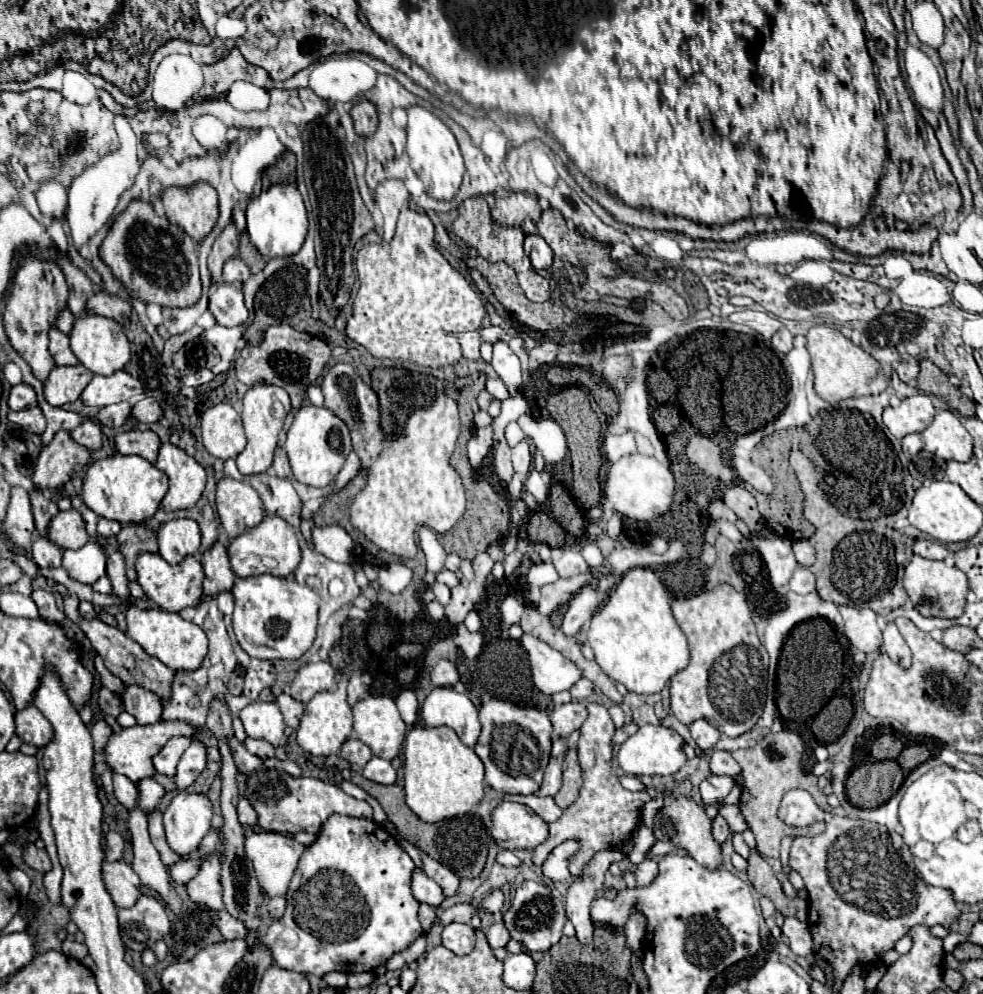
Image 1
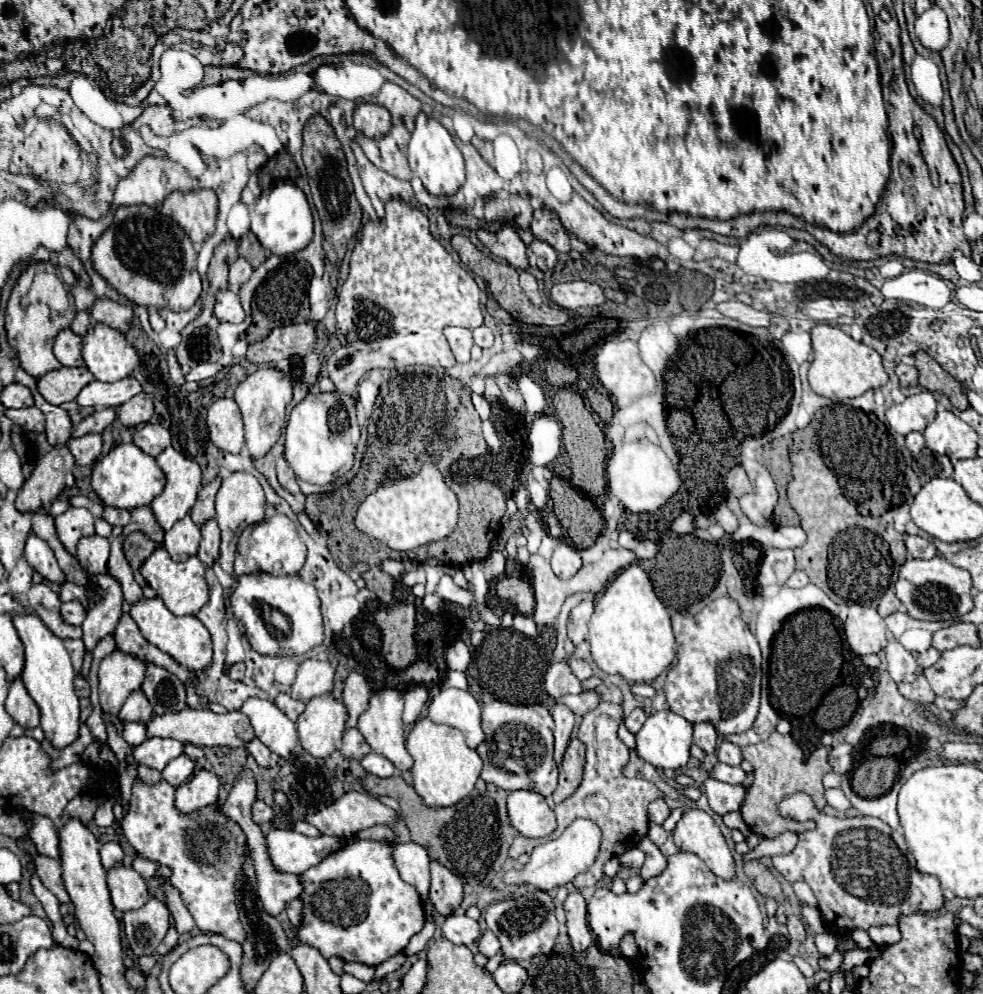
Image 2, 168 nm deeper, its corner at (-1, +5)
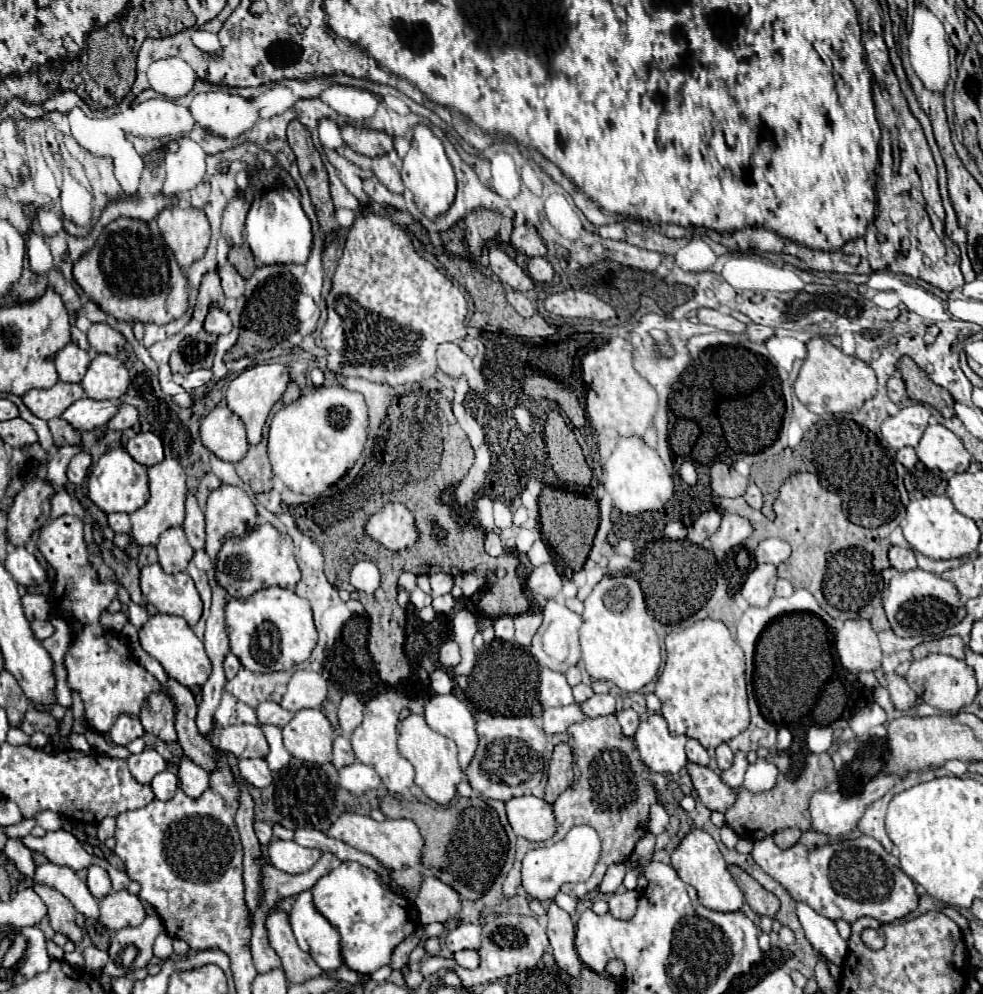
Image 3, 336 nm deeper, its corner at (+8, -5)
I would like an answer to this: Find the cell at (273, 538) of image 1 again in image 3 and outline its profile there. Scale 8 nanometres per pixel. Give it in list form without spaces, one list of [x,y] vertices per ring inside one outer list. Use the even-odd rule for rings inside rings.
[[[271,523],[255,525],[245,535],[227,539],[217,555],[215,581],[227,591],[229,597],[235,597],[235,599],[247,599],[255,591],[267,589],[273,585],[293,591],[299,577],[301,575],[295,561],[295,547],[291,537],[287,533],[277,531]]]

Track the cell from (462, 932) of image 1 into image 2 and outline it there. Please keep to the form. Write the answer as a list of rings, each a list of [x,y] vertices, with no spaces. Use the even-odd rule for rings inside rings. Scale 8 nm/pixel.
[[[452,913],[442,923],[442,935],[454,945],[470,947],[478,941],[480,927],[478,927],[478,921],[466,917],[464,913]]]

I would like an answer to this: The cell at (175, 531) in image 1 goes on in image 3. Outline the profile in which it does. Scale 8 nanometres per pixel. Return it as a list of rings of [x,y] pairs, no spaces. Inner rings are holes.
[[[181,527],[167,529],[157,543],[157,551],[159,551],[159,563],[163,571],[171,575],[185,571],[187,563],[193,557],[193,547],[189,545],[185,531]]]

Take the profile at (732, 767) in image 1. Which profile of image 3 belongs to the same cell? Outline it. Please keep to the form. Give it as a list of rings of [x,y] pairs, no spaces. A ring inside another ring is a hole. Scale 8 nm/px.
[[[721,743],[715,753],[717,753],[715,759],[717,759],[717,765],[719,765],[721,771],[725,771],[727,767],[731,767],[731,763],[733,763],[733,751],[729,749],[727,743]]]

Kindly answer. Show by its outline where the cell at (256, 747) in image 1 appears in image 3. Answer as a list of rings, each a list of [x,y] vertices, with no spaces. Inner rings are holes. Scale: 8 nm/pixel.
[[[241,759],[239,761],[241,777],[253,787],[269,787],[271,785],[271,769],[265,759]]]

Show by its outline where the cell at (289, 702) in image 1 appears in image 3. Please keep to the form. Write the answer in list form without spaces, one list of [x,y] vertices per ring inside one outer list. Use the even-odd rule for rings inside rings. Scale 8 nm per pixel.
[[[273,701],[261,703],[255,711],[257,711],[257,719],[261,725],[267,723],[267,725],[275,725],[275,727],[285,727],[293,719],[291,711],[283,709],[279,703],[273,703]]]

